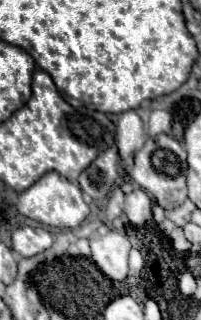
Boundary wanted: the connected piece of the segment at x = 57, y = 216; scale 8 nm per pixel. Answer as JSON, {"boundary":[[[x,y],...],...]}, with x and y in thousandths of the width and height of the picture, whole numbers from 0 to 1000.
{"boundary":[[[234,538],[154,588],[114,594],[95,606],[85,656],[114,675],[164,681],[164,688],[184,688],[224,706],[264,706],[264,713],[383,713],[443,669],[443,644],[423,638],[393,581],[373,569],[343,569],[333,556],[313,556],[284,538]]]}

